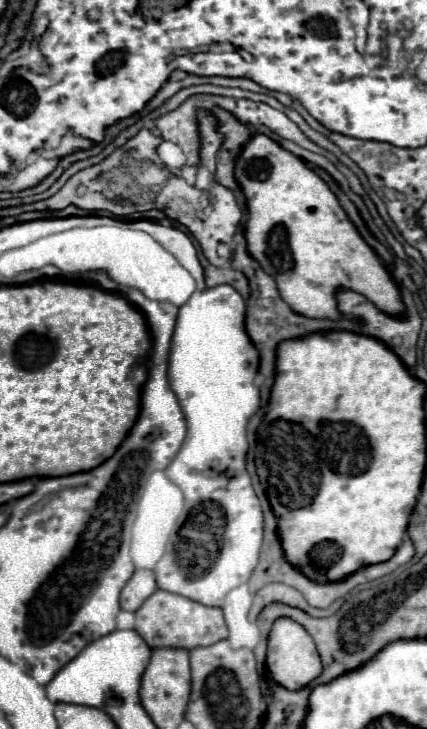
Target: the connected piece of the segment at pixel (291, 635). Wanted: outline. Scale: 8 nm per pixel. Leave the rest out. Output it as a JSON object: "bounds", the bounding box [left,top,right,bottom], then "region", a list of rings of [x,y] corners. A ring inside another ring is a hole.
{"bounds":[267,618,321,690],"region":[[[277,618],[271,634],[269,634],[269,648],[267,648],[267,670],[271,672],[273,680],[289,690],[301,690],[317,676],[321,676],[321,658],[317,656],[317,648],[313,638],[293,620]]]}

